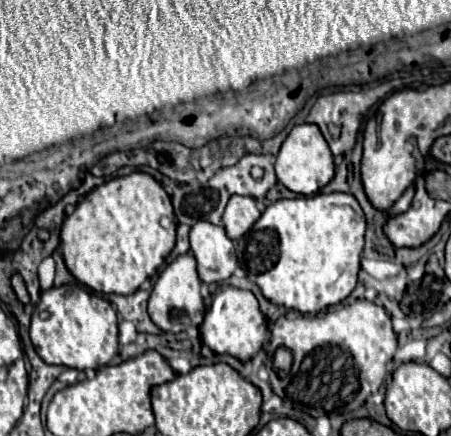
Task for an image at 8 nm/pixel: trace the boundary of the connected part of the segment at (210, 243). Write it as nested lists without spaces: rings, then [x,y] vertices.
[[[198,221],[190,229],[190,249],[198,263],[198,277],[208,285],[226,281],[238,267],[234,243],[222,225]]]

